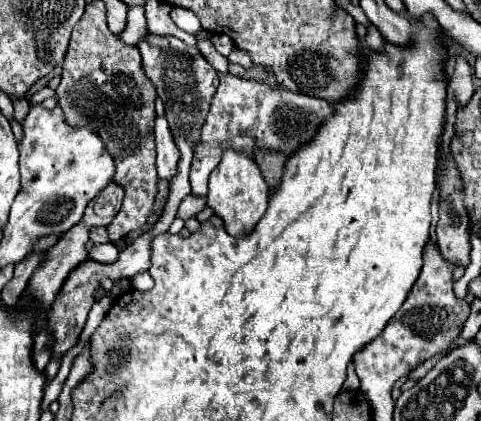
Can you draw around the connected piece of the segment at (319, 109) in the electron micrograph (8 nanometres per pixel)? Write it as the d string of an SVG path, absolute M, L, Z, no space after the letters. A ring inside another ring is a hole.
M224 74L214 94L202 130L200 146L196 146L196 158L192 162L192 172L190 172L192 194L206 196L208 176L220 164L224 148L234 148L248 156L254 154L256 146L292 154L296 148L306 144L316 134L318 126L328 114L332 114L332 106L322 98L296 94L286 88L274 90L256 80L244 80L244 78Z

